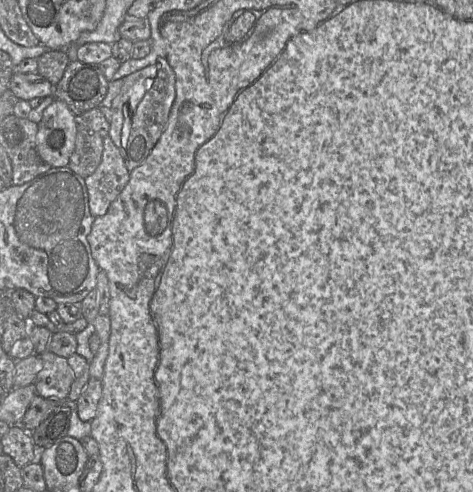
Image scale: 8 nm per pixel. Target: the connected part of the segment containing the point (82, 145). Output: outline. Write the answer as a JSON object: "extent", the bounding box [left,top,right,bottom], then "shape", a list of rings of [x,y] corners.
{"extent":[68,108,109,178],"shape":[[[99,108],[75,117],[76,144],[68,167],[83,178],[93,174],[99,166],[103,141],[109,134],[109,123]]]}

